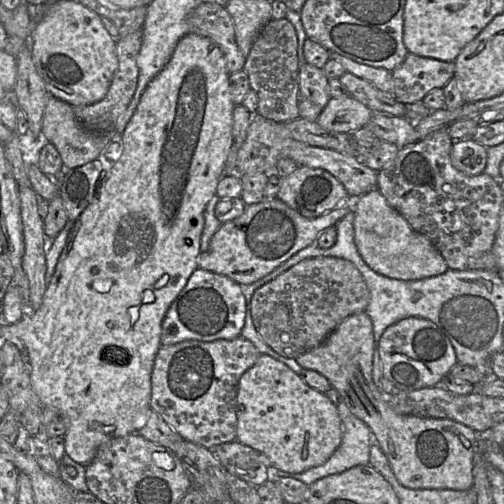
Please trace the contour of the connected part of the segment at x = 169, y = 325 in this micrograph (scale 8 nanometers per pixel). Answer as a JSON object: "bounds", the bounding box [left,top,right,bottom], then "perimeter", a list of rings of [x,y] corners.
{"bounds":[161,268,246,346],"perimeter":[[[197,268],[165,314],[161,345],[169,346],[186,340],[235,339],[241,334],[245,316],[246,301],[241,286],[224,275]]]}

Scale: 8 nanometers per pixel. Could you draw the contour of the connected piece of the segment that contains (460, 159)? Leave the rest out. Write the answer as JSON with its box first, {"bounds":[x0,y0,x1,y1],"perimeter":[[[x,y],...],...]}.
{"bounds":[450,139,487,175],"perimeter":[[[473,139],[454,140],[450,159],[453,167],[464,175],[480,175],[487,163],[487,148]]]}

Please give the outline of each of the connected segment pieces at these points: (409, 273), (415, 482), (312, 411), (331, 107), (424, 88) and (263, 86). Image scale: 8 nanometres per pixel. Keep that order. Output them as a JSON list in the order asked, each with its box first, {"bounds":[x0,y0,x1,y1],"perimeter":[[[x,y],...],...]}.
[{"bounds":[353,188,447,280],"perimeter":[[[376,188],[353,201],[353,212],[355,245],[373,271],[399,280],[420,280],[447,271],[446,261],[431,240],[414,231]]]},{"bounds":[295,311,477,489],"perimeter":[[[363,311],[347,317],[318,347],[295,360],[303,369],[324,376],[351,413],[370,428],[373,441],[381,448],[402,486],[409,489],[471,489],[474,483],[473,458],[477,432],[449,419],[396,413],[388,404],[387,395],[373,383],[373,352],[372,321]]]},{"bounds":[236,354,342,473],"perimeter":[[[260,354],[256,363],[241,376],[238,383],[236,398],[236,416],[236,440],[263,453],[266,456],[271,467],[287,473],[301,473],[311,468],[323,465],[333,455],[342,441],[342,423],[338,414],[337,407],[331,402],[331,400],[325,395],[325,393],[311,388],[298,374],[293,372],[287,365],[272,358],[267,354]]]},{"bounds":[316,96,373,133],"perimeter":[[[351,96],[330,98],[316,121],[325,130],[348,133],[366,126],[373,112]]]},{"bounds":[392,53,455,104],"perimeter":[[[408,53],[392,72],[393,93],[404,104],[420,102],[433,89],[441,88],[455,76],[455,63]]]},{"bounds":[244,19,299,123],"perimeter":[[[271,19],[255,39],[244,70],[250,87],[258,96],[258,114],[277,123],[299,118],[299,62],[298,40],[294,26],[286,19]]]}]

